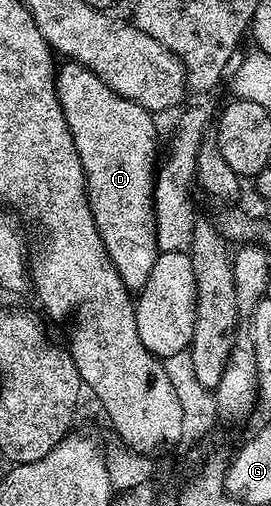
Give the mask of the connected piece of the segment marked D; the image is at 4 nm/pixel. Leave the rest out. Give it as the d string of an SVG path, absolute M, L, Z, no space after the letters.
M68 60L63 64L65 66L61 65L56 72L56 95L66 116L68 131L72 133L78 160L84 169L88 207L94 216L94 224L98 224L102 244L106 244L106 252L116 266L116 271L120 273L129 290L138 292L144 287L146 280L150 280L150 268L154 268L154 260L158 253L153 202L158 169L155 122L157 119L142 104L114 92L114 89L108 87L98 75L81 63Z

